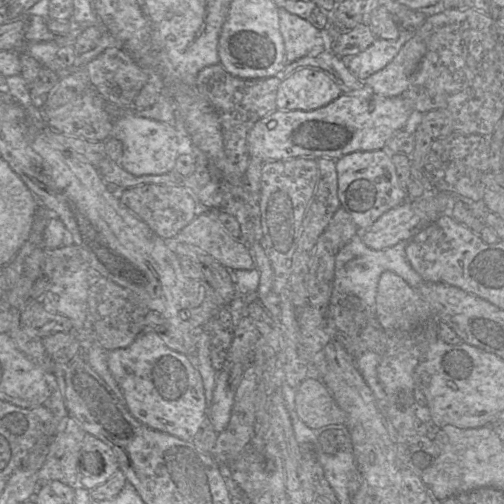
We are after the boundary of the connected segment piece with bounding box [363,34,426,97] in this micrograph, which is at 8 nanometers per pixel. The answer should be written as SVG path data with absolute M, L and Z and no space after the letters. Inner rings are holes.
M411 34L387 66L363 81L365 86L385 97L401 96L425 53L425 42L419 36Z

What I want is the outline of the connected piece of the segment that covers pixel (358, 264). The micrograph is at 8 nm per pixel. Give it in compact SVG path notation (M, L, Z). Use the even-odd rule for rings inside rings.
M362 233L355 235L348 244L336 253L334 287L330 304L335 305L337 300L343 295L353 294L364 301L371 312L375 312L378 282L385 271L394 272L410 287L418 291L424 281L407 259L407 242L402 241L384 250L373 250L364 244Z

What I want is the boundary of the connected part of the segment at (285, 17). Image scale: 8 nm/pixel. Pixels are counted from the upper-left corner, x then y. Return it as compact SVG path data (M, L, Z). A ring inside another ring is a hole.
M279 8L279 29L284 42L286 63L328 48L328 39L307 20Z

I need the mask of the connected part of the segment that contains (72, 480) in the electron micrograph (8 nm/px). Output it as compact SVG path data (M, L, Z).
M68 419L65 429L50 443L47 458L38 472L39 485L55 480L73 487L79 485L79 463L86 434L76 420Z

